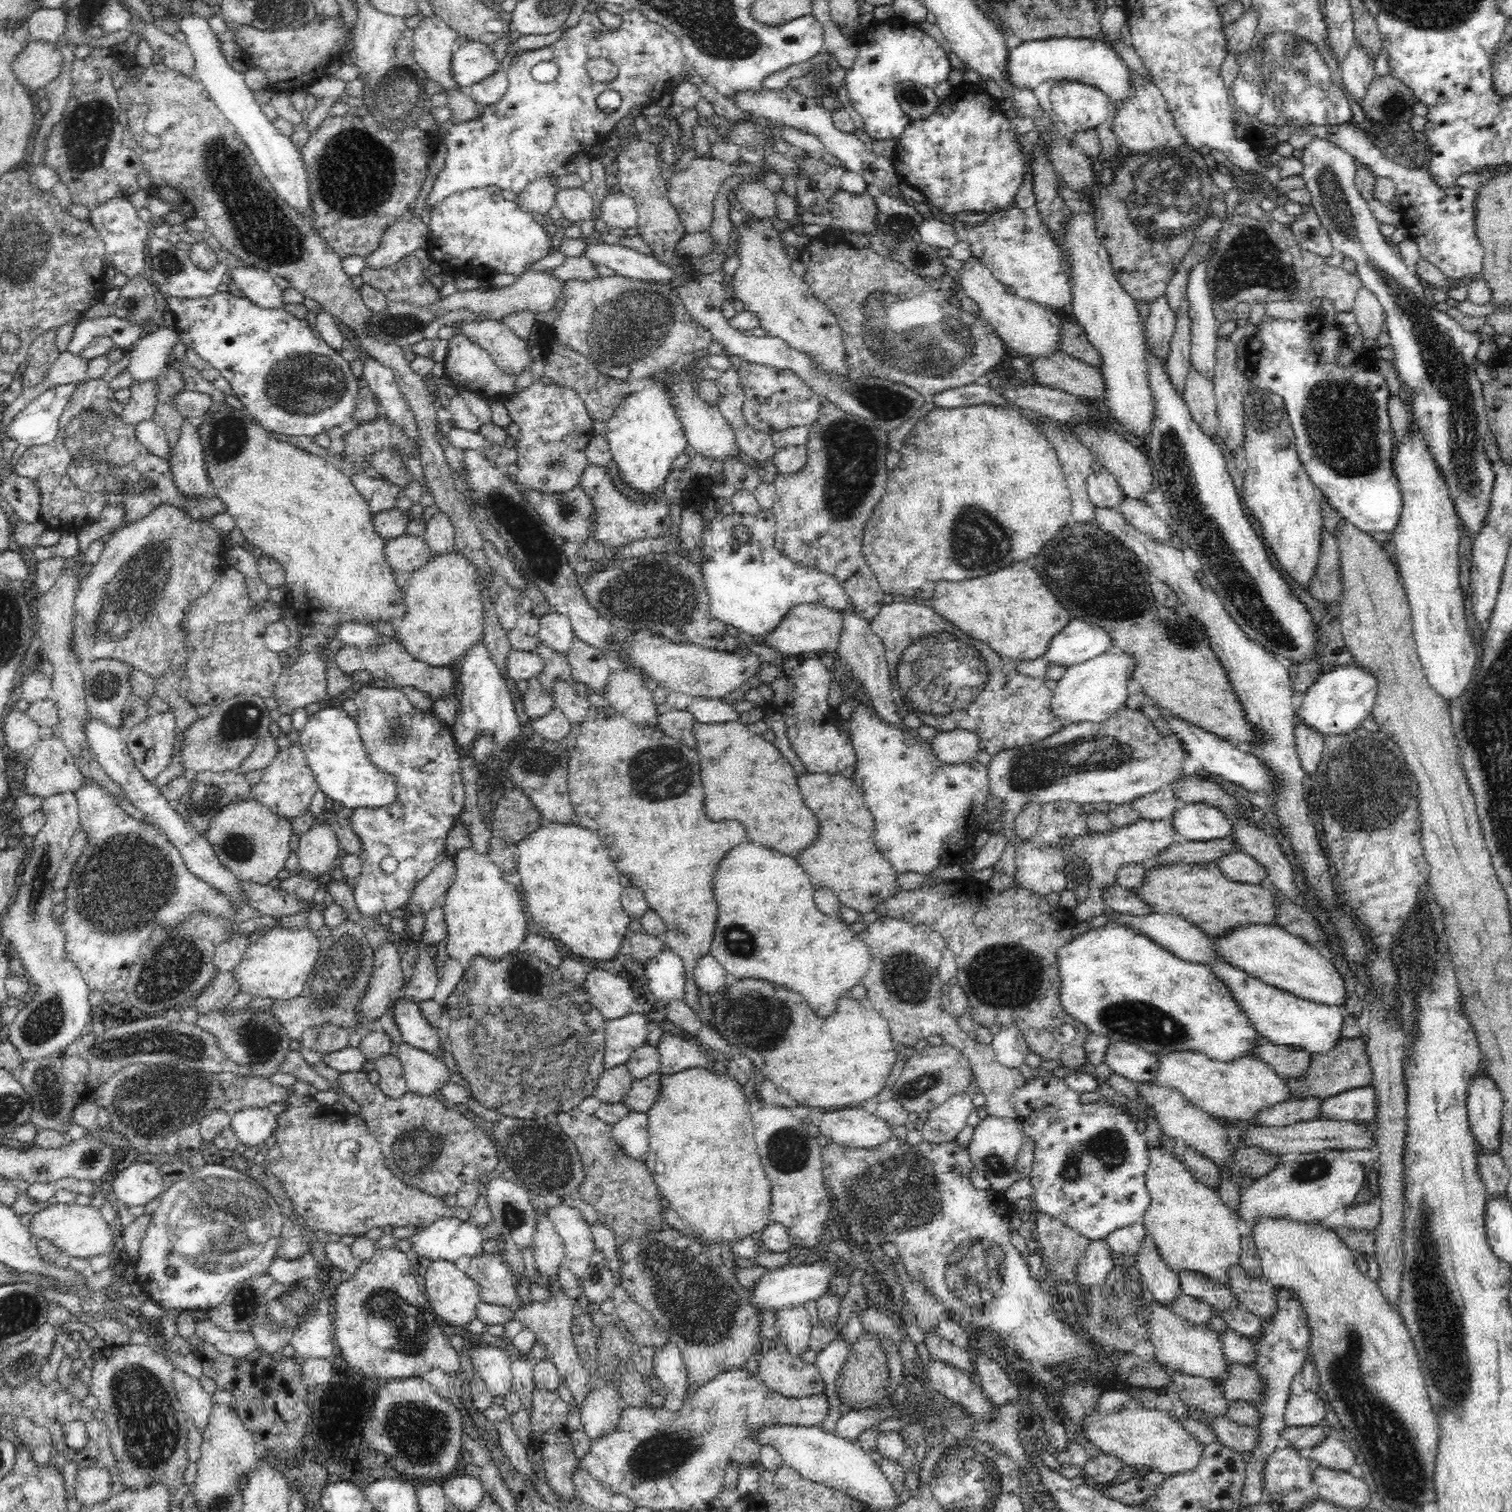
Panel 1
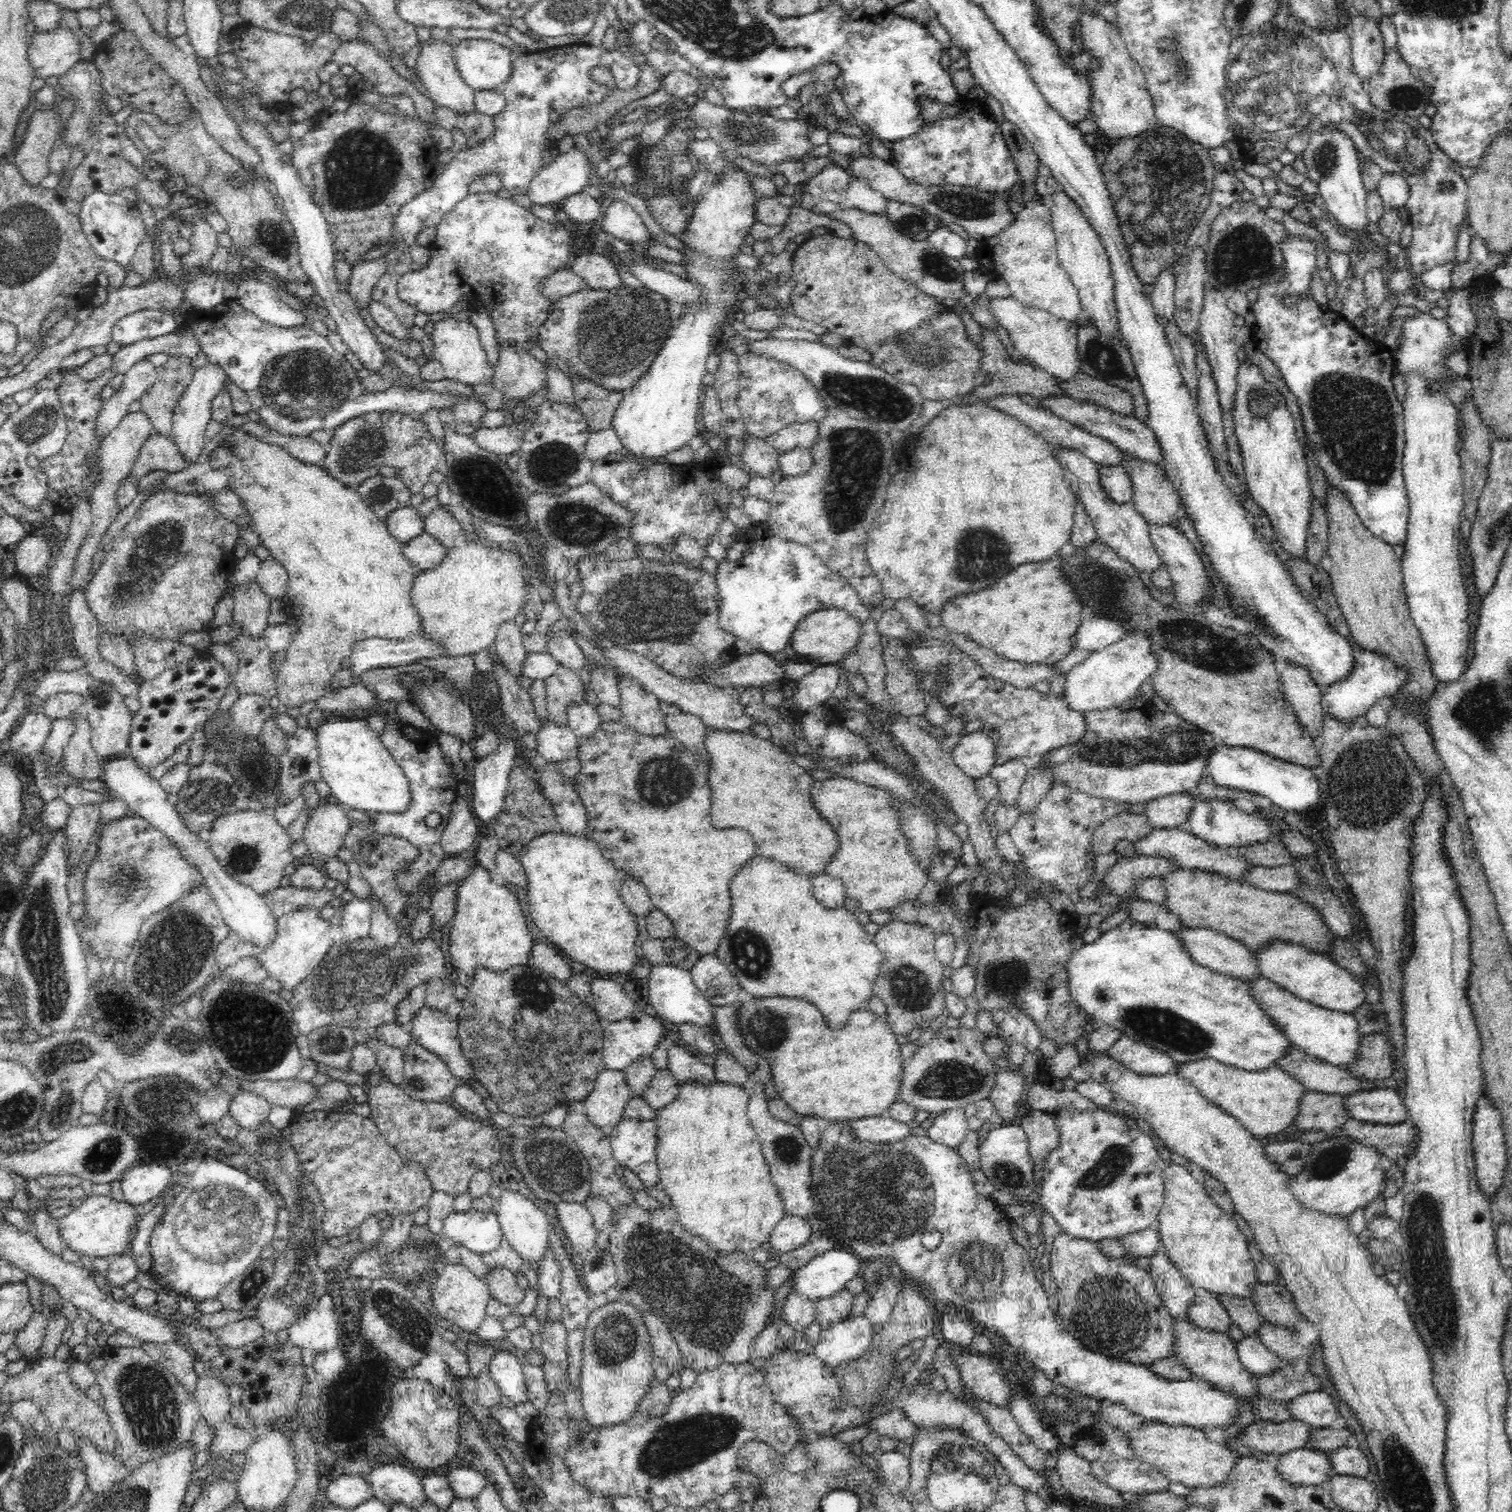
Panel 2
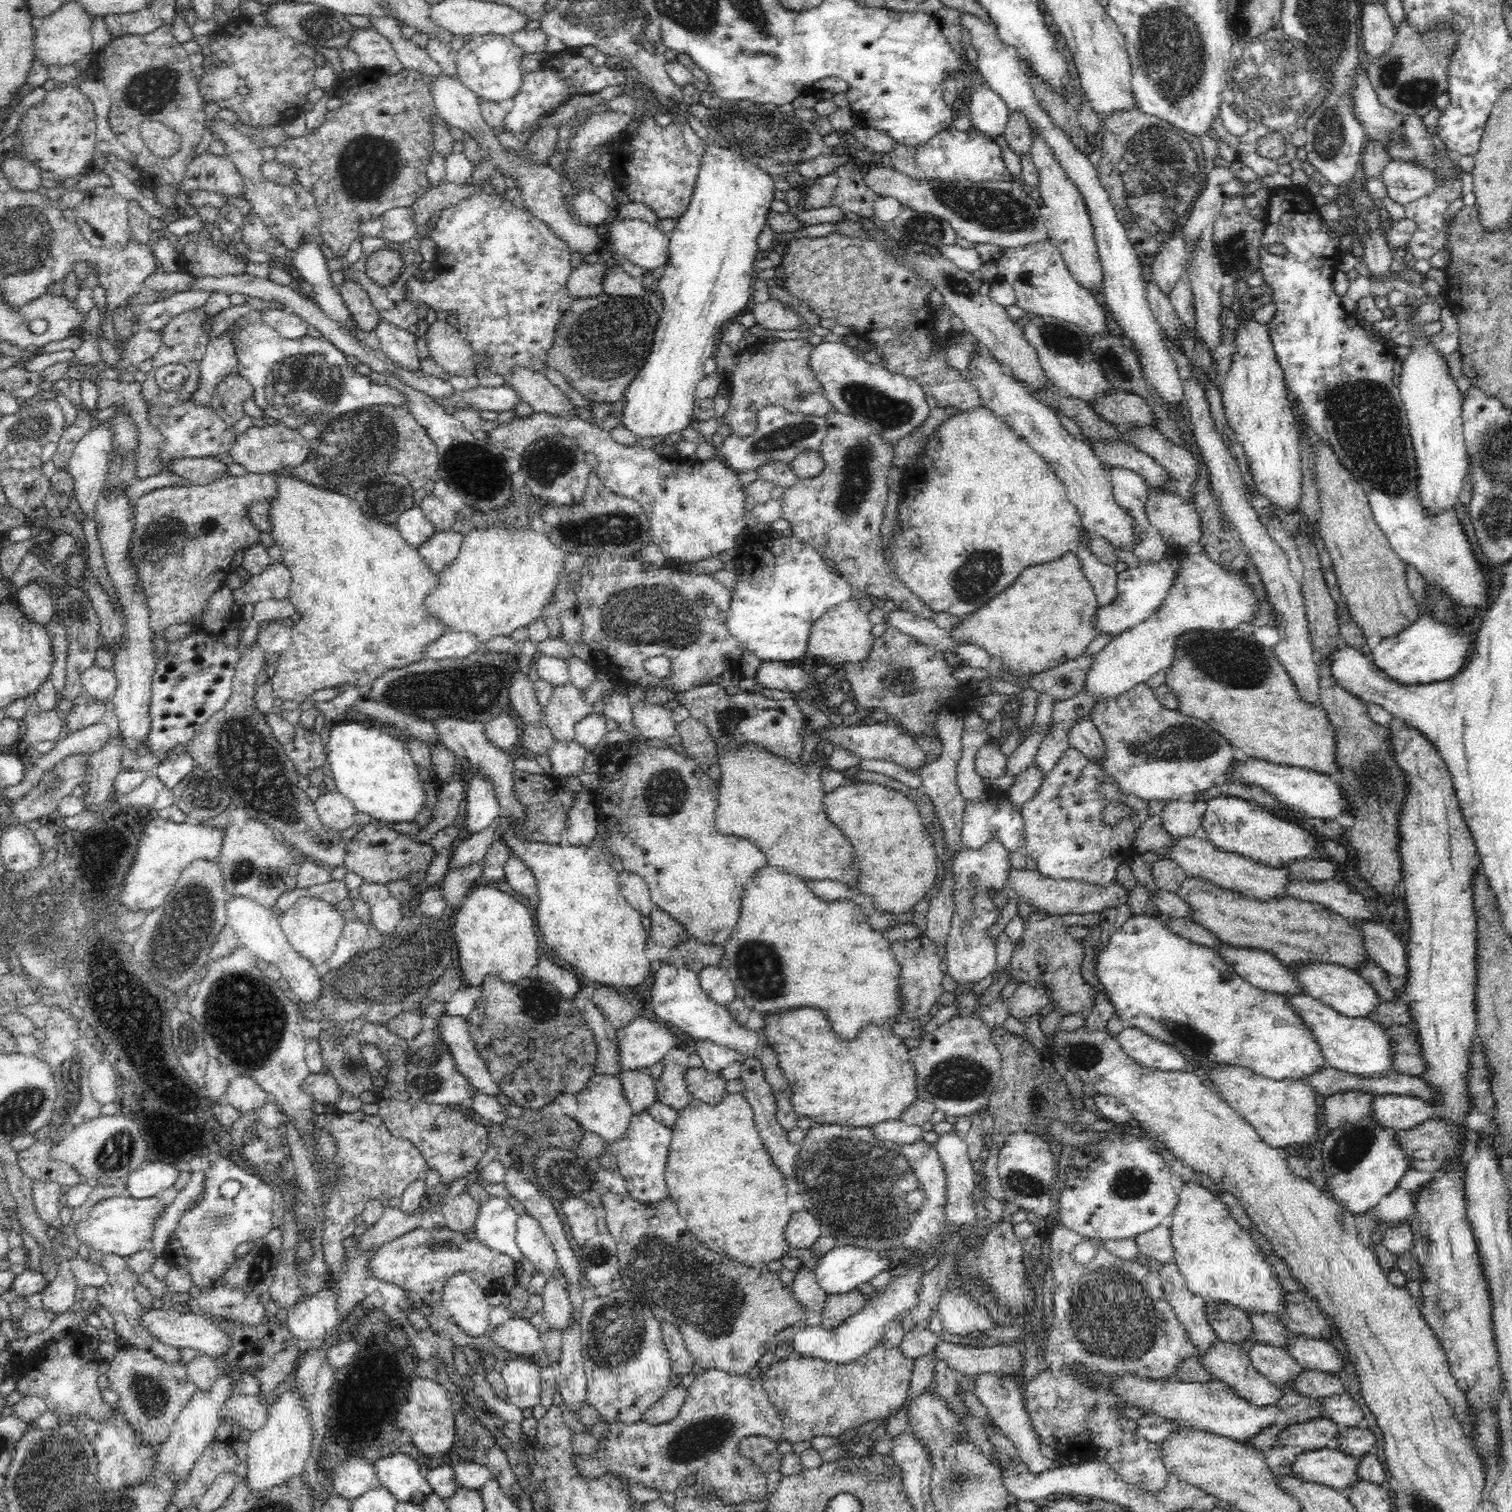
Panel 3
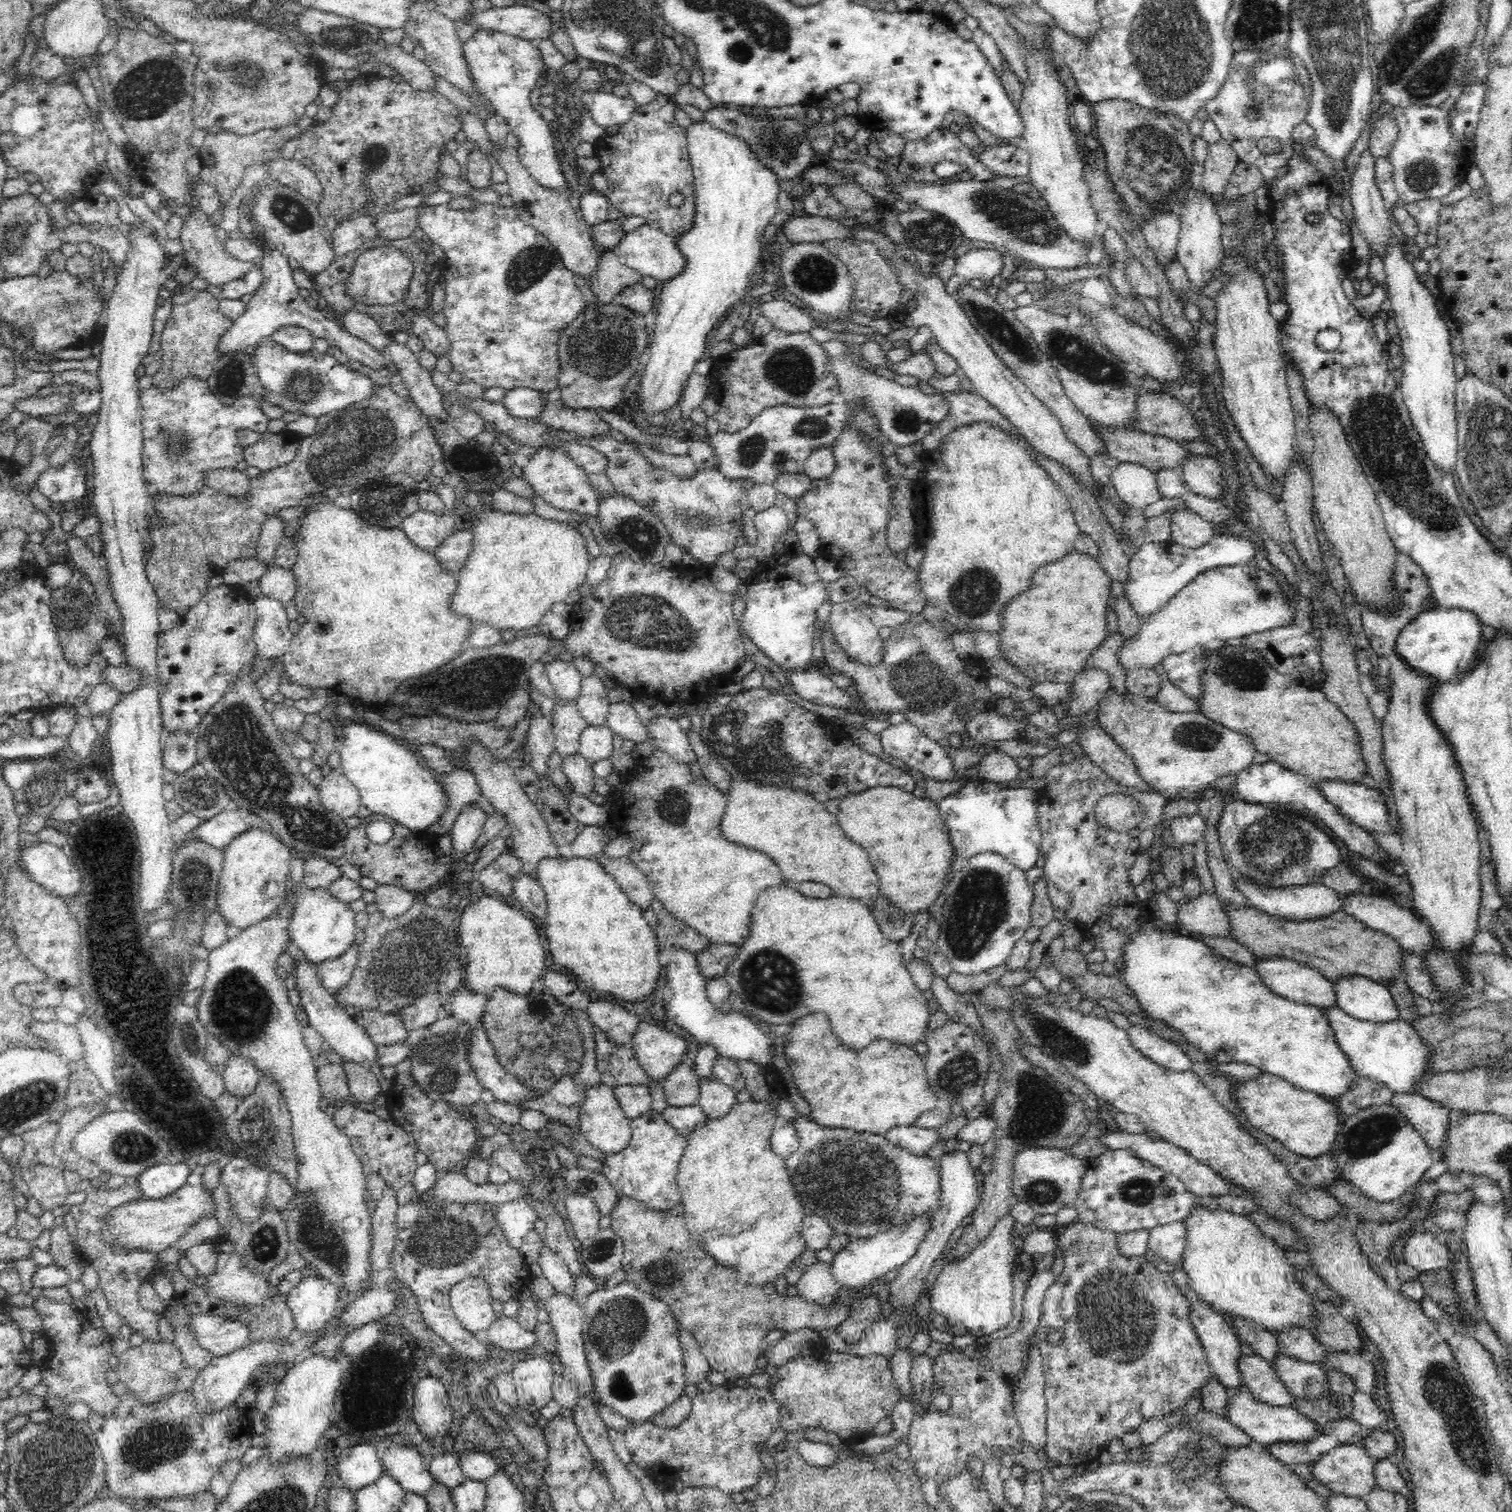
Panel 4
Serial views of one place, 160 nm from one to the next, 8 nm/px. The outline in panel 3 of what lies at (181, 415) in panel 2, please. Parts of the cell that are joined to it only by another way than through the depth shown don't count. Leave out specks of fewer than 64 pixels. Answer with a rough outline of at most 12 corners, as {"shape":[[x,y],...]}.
{"shape":[[226,330],[207,344],[199,385],[191,394],[210,406],[216,386],[237,365]]}

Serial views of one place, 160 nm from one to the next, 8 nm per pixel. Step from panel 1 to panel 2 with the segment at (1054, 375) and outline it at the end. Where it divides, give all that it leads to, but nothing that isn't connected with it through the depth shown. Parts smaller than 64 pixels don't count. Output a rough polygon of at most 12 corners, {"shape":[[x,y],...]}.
{"shape":[[1085,372],[1058,380],[1069,397],[1129,417],[1129,392]]}

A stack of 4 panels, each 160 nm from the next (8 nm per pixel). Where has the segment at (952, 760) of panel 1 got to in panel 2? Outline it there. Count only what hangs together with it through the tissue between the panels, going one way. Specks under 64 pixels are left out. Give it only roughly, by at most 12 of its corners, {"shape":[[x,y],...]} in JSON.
{"shape":[[980,731],[964,735],[951,757],[973,779],[989,774],[996,744]]}

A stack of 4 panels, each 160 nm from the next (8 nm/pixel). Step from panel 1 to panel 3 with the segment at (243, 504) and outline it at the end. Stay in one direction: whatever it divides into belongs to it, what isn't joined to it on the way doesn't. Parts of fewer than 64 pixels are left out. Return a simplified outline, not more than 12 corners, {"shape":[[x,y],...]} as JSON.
{"shape":[[280,477],[274,545],[302,617],[271,664],[302,703],[451,630],[394,525]]}

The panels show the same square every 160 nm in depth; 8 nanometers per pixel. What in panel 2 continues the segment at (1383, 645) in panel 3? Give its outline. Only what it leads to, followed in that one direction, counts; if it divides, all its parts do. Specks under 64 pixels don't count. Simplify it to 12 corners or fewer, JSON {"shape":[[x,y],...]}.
{"shape":[[1359,650],[1342,681],[1322,688],[1332,718],[1365,715],[1410,681],[1386,654]]}

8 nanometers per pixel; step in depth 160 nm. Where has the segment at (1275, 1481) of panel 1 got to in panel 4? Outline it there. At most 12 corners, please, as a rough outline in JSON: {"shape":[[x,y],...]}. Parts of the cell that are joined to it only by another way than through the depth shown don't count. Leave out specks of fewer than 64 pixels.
{"shape":[[1363,1444],[1339,1445],[1313,1461],[1312,1478],[1364,1499],[1378,1488]]}

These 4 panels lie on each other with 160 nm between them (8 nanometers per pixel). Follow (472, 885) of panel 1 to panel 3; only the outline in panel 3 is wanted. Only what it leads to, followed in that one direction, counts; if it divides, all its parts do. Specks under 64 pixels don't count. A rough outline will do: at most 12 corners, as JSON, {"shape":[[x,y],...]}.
{"shape":[[478,882],[453,932],[468,985],[539,962],[525,902]]}

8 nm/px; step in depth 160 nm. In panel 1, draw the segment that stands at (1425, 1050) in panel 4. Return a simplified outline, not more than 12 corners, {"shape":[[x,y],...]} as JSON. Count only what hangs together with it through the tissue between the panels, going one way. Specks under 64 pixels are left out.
{"shape":[[1227,963],[1208,968],[1263,1039],[1328,1053],[1341,1007],[1269,986]]}

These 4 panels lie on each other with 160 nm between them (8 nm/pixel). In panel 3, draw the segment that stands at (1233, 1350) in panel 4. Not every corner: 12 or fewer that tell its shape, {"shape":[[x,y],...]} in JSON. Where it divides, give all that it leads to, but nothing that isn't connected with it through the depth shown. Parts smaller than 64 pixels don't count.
{"shape":[[1175,1263],[1159,1277],[1167,1301],[1203,1355],[1222,1341],[1208,1324],[1207,1300],[1188,1290]]}

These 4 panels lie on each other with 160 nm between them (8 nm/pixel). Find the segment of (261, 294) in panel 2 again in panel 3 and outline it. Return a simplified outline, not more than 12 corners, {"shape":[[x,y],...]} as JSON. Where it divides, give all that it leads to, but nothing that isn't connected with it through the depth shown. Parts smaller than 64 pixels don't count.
{"shape":[[266,308],[257,315],[292,340],[306,335],[309,325],[285,309]]}

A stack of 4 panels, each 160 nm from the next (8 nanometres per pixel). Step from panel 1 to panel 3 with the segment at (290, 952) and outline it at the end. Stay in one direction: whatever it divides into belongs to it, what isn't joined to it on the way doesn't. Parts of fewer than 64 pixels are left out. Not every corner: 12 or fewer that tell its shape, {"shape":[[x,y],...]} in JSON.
{"shape":[[301,895],[281,913],[292,949],[314,967],[333,956],[345,919]]}

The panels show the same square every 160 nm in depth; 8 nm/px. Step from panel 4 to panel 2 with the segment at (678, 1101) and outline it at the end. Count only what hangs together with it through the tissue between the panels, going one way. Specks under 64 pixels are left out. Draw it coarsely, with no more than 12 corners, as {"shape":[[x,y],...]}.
{"shape":[[670,1069],[657,1070],[641,1098],[659,1111],[676,1100],[682,1084]]}

